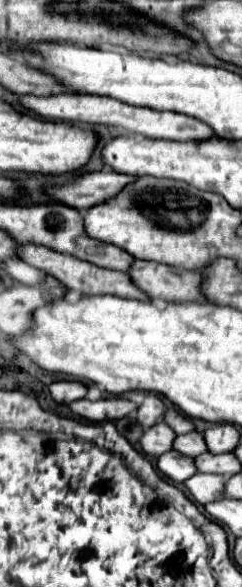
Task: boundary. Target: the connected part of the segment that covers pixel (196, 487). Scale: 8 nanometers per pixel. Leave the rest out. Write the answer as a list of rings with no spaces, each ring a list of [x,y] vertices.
[[[197,473],[189,481],[185,481],[185,487],[189,493],[199,501],[201,505],[207,505],[209,501],[217,501],[225,497],[225,477],[213,475],[213,473]]]

